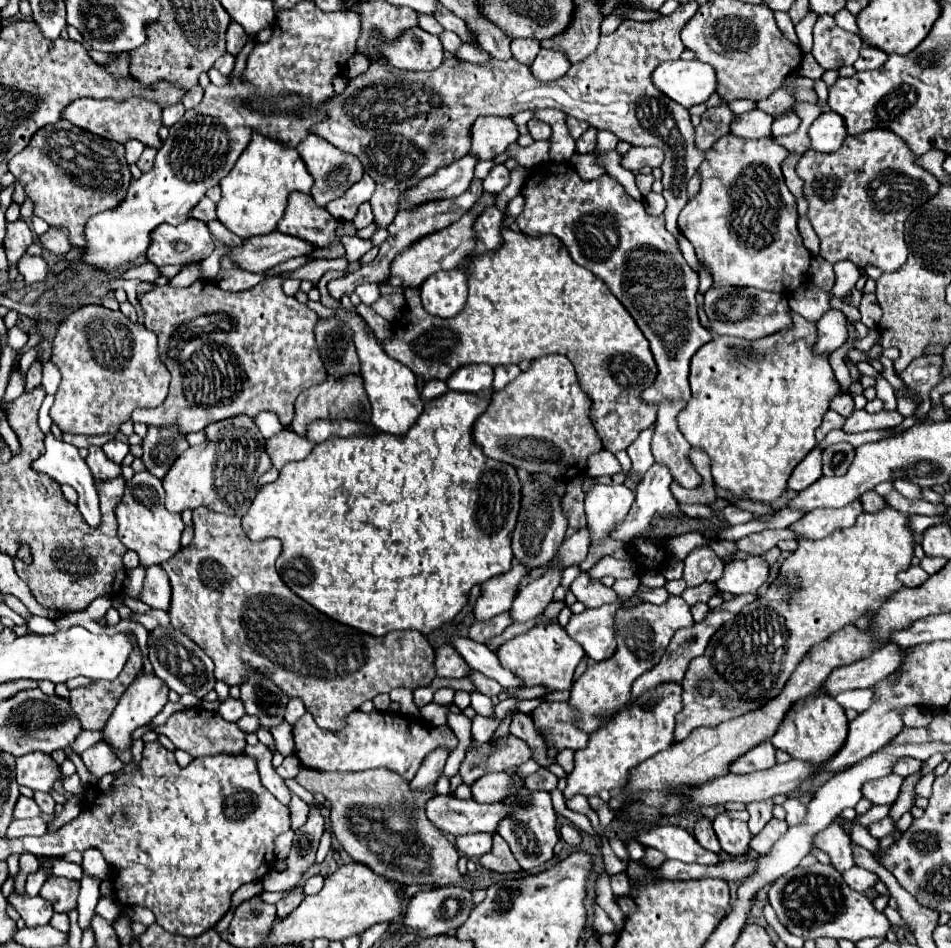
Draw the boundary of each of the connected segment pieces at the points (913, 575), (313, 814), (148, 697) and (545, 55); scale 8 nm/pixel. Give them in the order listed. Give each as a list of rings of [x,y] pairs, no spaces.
[[[911,566],[911,568],[903,570],[903,572],[899,572],[899,578],[901,578],[903,586],[915,588],[915,586],[921,586],[929,578],[929,574],[921,566]]]
[[[311,808],[307,822],[295,832],[293,846],[287,858],[287,870],[279,874],[279,880],[277,880],[277,888],[275,888],[277,892],[299,884],[305,872],[315,866],[315,854],[317,854],[321,836],[323,836],[323,816],[319,810]]]
[[[143,674],[141,678],[137,678],[137,680],[123,692],[123,696],[121,696],[117,708],[113,710],[109,722],[107,722],[105,728],[101,730],[103,742],[105,742],[113,752],[127,752],[127,750],[131,750],[131,744],[133,744],[131,734],[133,734],[133,730],[137,730],[139,726],[149,724],[151,718],[163,710],[163,706],[167,704],[167,692],[169,692],[167,684],[165,684],[161,678],[153,676],[153,674]]]
[[[543,48],[537,60],[531,64],[533,76],[543,82],[553,82],[553,80],[563,78],[569,72],[569,68],[571,68],[571,62],[563,52],[555,52],[547,48]]]

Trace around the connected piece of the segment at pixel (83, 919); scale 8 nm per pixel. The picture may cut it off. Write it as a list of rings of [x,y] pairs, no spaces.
[[[83,874],[83,878],[81,878],[81,892],[79,892],[79,900],[77,900],[81,928],[89,928],[89,924],[91,924],[91,918],[95,914],[95,906],[101,898],[99,884],[101,884],[101,878],[97,878],[97,876]]]

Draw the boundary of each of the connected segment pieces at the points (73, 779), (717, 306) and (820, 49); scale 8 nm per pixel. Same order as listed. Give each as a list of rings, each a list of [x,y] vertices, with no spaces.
[[[31,752],[17,758],[15,772],[17,772],[17,782],[21,786],[29,786],[39,792],[51,792],[55,782],[61,782],[63,788],[73,794],[81,792],[83,788],[81,778],[77,774],[65,776],[61,772],[61,766],[53,760],[53,756],[45,752]]]
[[[709,288],[705,292],[703,310],[711,320],[711,330],[725,336],[737,336],[745,340],[765,338],[783,328],[793,326],[791,308],[785,296],[757,290],[757,288]]]
[[[819,16],[813,28],[813,50],[817,64],[825,70],[839,70],[841,66],[853,64],[859,56],[861,38],[845,32],[833,20],[833,16]]]

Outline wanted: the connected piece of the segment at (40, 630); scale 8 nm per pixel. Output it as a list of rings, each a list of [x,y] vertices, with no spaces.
[[[29,616],[27,618],[27,626],[35,634],[51,634],[51,632],[57,630],[55,622],[51,622],[49,618],[41,618],[41,616]]]

